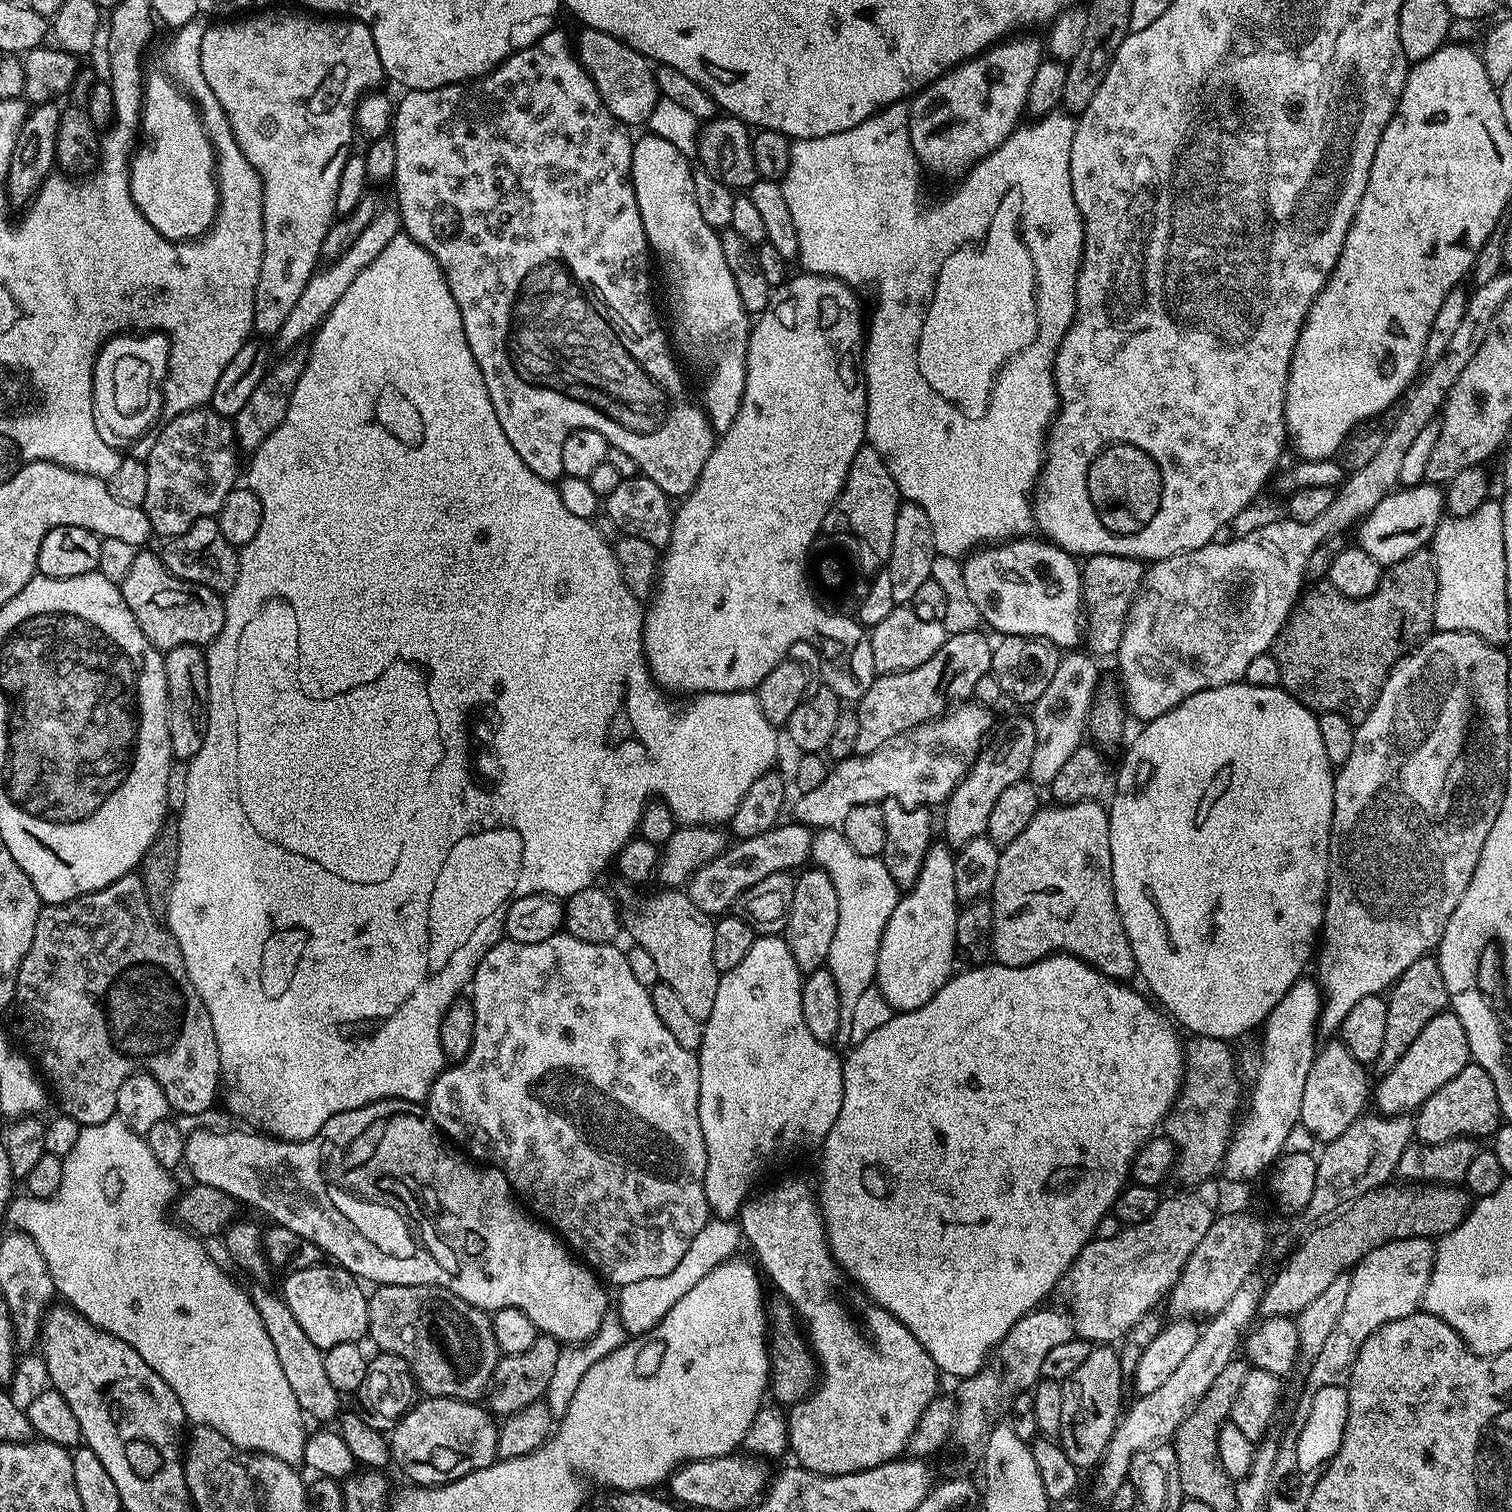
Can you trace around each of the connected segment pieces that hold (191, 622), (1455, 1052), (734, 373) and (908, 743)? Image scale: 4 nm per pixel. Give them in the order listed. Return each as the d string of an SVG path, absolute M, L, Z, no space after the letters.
M148 550L137 551L126 578L119 581L120 593L130 606L130 614L142 626L142 634L158 649L199 644L207 646L216 639L224 625L224 600L221 593L201 584L179 580L166 567L163 559Z
M1455 1011L1439 1012L1434 1018L1430 1018L1430 1022L1426 1022L1422 1034L1414 1038L1410 1050L1406 1050L1406 1054L1402 1054L1402 1058L1394 1062L1389 1072L1379 1077L1377 1084L1375 1081L1375 1111L1382 1116L1399 1116L1419 1109L1426 1098L1430 1098L1430 1094L1442 1090L1442 1086L1446 1086L1446 1082L1450 1082L1450 1078L1454 1078L1454 1074L1458 1074L1458 1070L1462 1070L1471 1060L1472 1051L1466 1038L1466 1026L1462 1026Z
M644 134L632 146L632 185L638 198L638 210L642 214L642 226L646 230L651 255L660 259L660 272L664 275L664 292L668 295L668 316L672 319L670 344L704 375L704 400L702 407L712 424L713 433L724 432L730 426L742 404L742 390L746 386L746 354L750 314L742 306L738 286L726 267L722 255L720 232L711 228L698 210L694 198L694 168L688 165L689 157L674 142Z
M957 703L937 720L919 724L870 754L853 754L839 761L820 786L795 797L791 819L813 830L839 829L854 806L880 804L886 800L909 806L943 805L994 728L991 710L972 703Z

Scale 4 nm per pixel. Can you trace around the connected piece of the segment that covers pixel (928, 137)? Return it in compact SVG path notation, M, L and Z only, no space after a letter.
M1026 34L1026 36L1016 36L1013 38L1005 38L1000 41L999 44L994 44L992 47L987 48L985 52L981 52L979 56L975 56L972 60L967 60L965 64L960 64L956 68L950 69L945 72L943 76L940 76L927 88L923 88L921 92L916 93L911 97L910 103L907 105L908 110L908 133L910 134L910 142L912 143L912 149L914 154L920 159L921 169L933 172L936 176L956 176L955 178L963 177L964 173L972 168L977 161L989 156L994 150L998 150L998 146L1002 146L1002 142L1006 142L1006 138L1010 138L1010 134L1015 132L1018 125L1021 123L1020 115L1025 115L1028 107L1028 95L1030 94L1030 81L1034 78L1034 70L1038 70L1040 61L1045 55L1046 48L1036 36L1028 36L1032 34Z

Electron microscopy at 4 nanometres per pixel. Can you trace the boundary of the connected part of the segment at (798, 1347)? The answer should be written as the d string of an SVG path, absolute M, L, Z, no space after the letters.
M779 1294L767 1297L768 1313L768 1392L775 1403L791 1406L805 1400L818 1383L818 1365L806 1333L792 1305Z

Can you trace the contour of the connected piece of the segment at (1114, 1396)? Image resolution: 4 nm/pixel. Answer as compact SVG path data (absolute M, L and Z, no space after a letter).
M1093 1346L1078 1370L1062 1382L1062 1426L1058 1443L1078 1470L1093 1469L1104 1457L1106 1446L1120 1423L1120 1398L1124 1394L1125 1374L1115 1347Z

